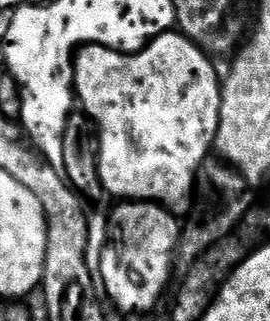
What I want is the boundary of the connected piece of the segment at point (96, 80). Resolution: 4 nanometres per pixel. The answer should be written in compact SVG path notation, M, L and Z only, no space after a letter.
M172 29L165 34L159 35L152 43L148 43L142 51L134 53L124 53L113 47L102 47L99 43L84 45L79 48L74 60L75 64L75 93L82 110L90 115L94 126L97 128L97 138L99 140L99 172L103 182L103 190L109 196L116 195L114 198L119 201L150 201L168 208L175 209L175 206L183 198L192 194L195 186L195 175L199 171L204 161L212 154L215 145L215 134L217 125L221 117L221 101L223 100L223 88L221 86L221 75L215 72L212 56L187 38L186 35L178 30Z

